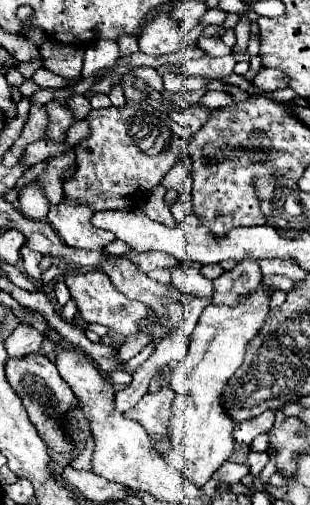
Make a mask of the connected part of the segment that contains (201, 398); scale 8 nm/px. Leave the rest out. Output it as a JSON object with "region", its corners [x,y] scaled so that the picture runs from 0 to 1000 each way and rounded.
{"region":[[[835,568],[816,584],[790,588],[777,604],[674,604],[635,632],[610,699],[552,739],[552,766],[571,778],[558,798],[558,865],[552,893],[526,905],[552,925],[565,925],[603,956],[661,960],[687,937],[745,905],[752,897],[752,834],[713,806],[713,778],[745,743],[777,727],[797,679],[835,659],[842,644],[868,620],[868,580],[874,572]]]}

